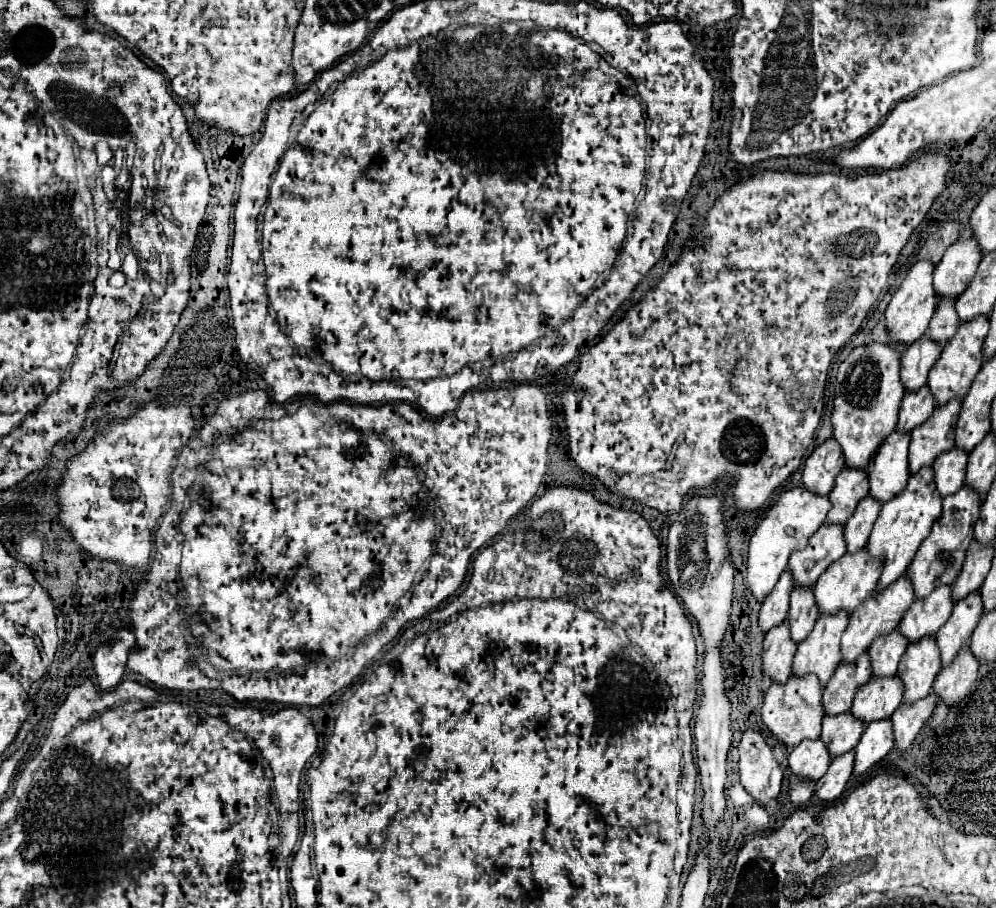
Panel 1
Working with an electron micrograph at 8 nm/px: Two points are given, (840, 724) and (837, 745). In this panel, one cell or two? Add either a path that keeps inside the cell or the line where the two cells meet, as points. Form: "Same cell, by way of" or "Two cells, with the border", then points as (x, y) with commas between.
Same cell, by way of (839, 733)

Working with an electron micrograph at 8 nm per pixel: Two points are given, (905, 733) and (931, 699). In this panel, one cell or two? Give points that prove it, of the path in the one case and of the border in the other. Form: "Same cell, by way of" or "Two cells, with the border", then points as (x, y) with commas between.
Same cell, by way of (907, 733)

